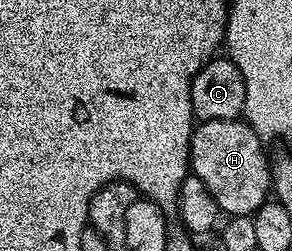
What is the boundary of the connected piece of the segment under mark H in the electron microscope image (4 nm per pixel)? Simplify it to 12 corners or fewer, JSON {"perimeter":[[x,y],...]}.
{"perimeter":[[241,118],[195,126],[190,171],[219,212],[272,191],[264,141]]}

